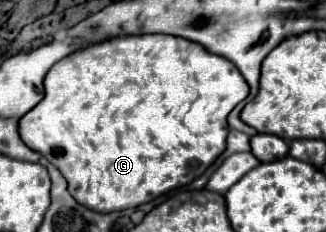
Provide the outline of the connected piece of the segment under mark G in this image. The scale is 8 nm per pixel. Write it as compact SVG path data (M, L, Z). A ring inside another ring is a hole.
M121 35L115 39L107 39L95 45L89 45L85 49L79 49L71 53L69 57L61 59L51 67L51 71L45 77L45 97L39 105L35 105L27 115L19 119L19 135L23 143L29 149L35 149L37 153L43 153L47 161L51 161L67 179L69 193L79 201L79 205L89 207L97 213L111 213L111 211L123 211L123 209L135 209L143 203L153 201L155 197L191 183L193 179L201 177L207 167L225 151L225 139L229 133L227 115L233 111L237 103L241 103L249 95L249 85L243 81L243 75L235 65L219 55L211 55L201 45L195 45L191 41L171 37L171 35Z

